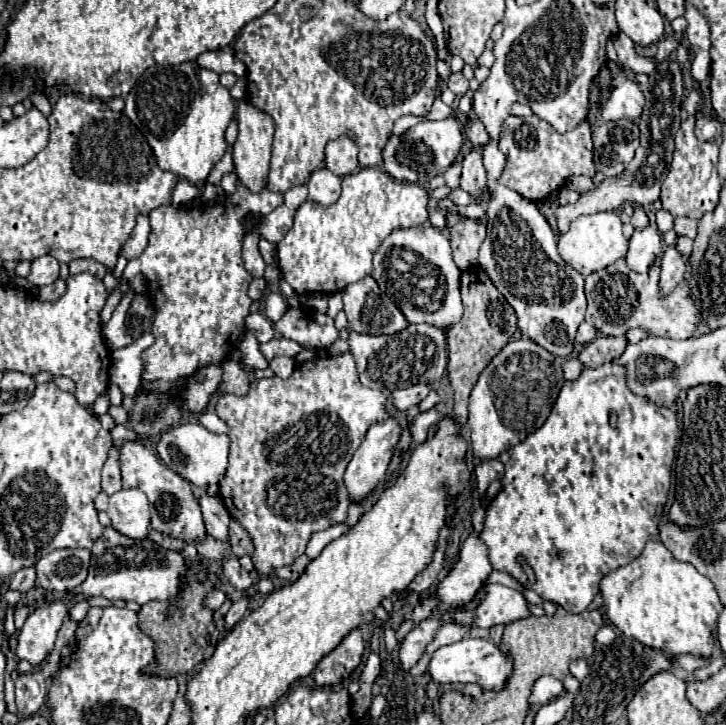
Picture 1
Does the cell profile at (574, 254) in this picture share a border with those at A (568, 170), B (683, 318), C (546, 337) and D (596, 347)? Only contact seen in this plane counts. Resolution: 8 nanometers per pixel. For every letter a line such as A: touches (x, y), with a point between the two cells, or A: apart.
A: apart
B: touches (605, 266)
C: touches (566, 262)
D: apart

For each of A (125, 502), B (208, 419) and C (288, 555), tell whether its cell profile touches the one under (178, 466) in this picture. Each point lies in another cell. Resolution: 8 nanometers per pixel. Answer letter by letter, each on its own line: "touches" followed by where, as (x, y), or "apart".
A: apart
B: touches (208, 429)
C: touches (228, 458)

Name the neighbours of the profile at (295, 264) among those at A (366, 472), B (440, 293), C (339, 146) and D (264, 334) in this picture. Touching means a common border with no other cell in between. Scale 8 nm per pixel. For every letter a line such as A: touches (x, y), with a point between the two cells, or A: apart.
A: apart
B: touches (389, 234)
C: touches (352, 173)
D: apart

